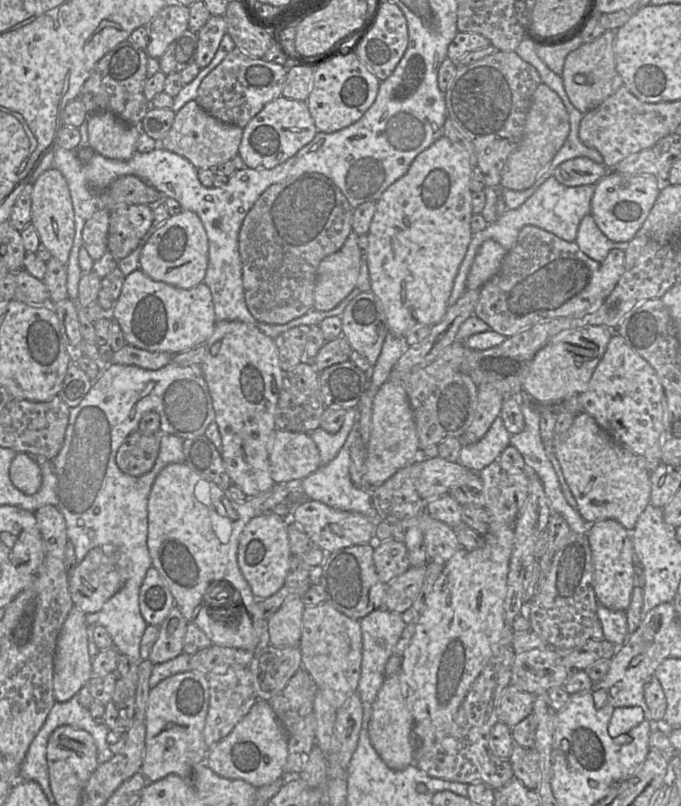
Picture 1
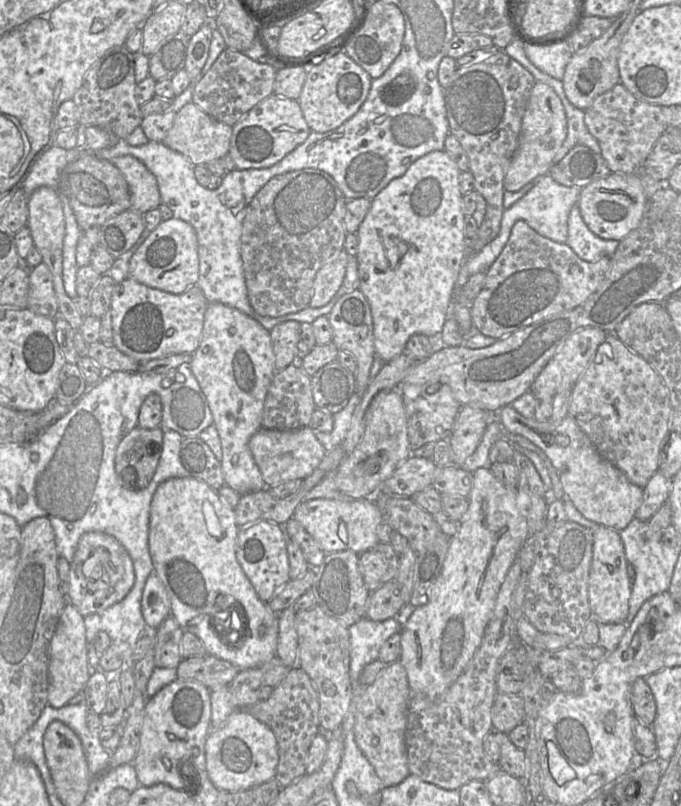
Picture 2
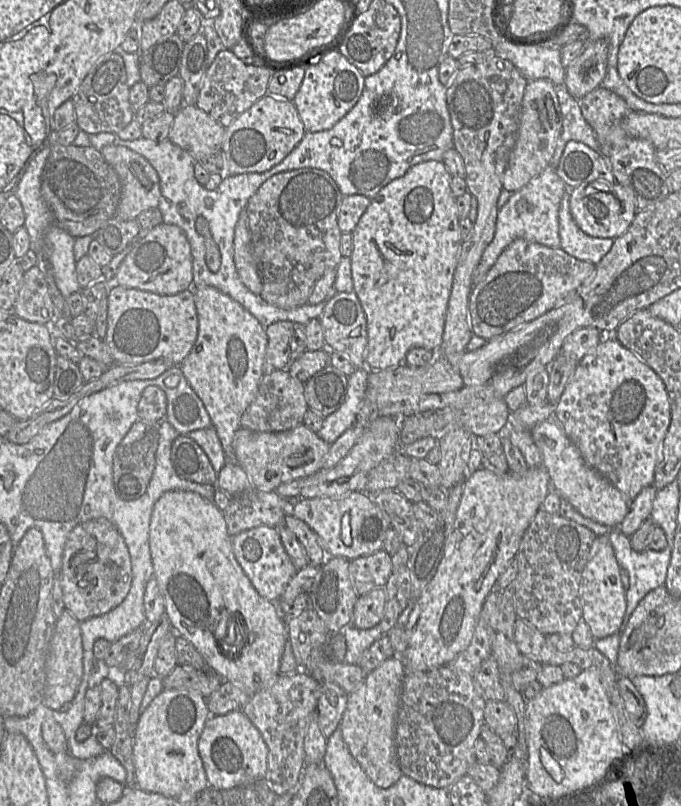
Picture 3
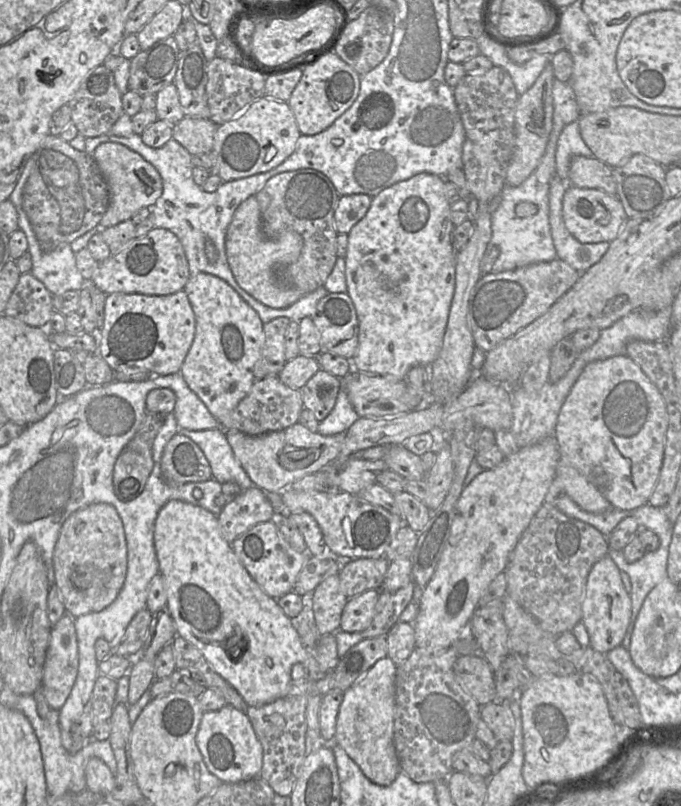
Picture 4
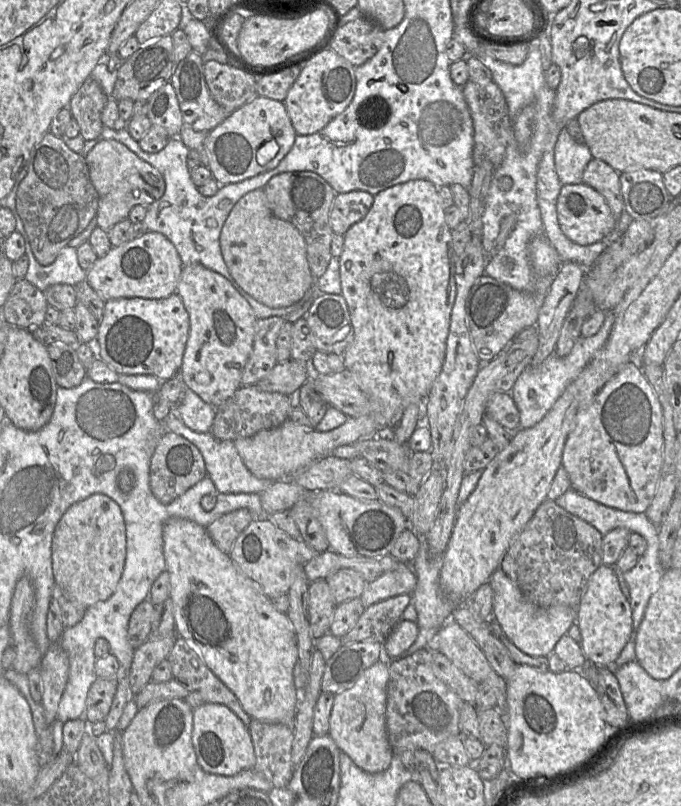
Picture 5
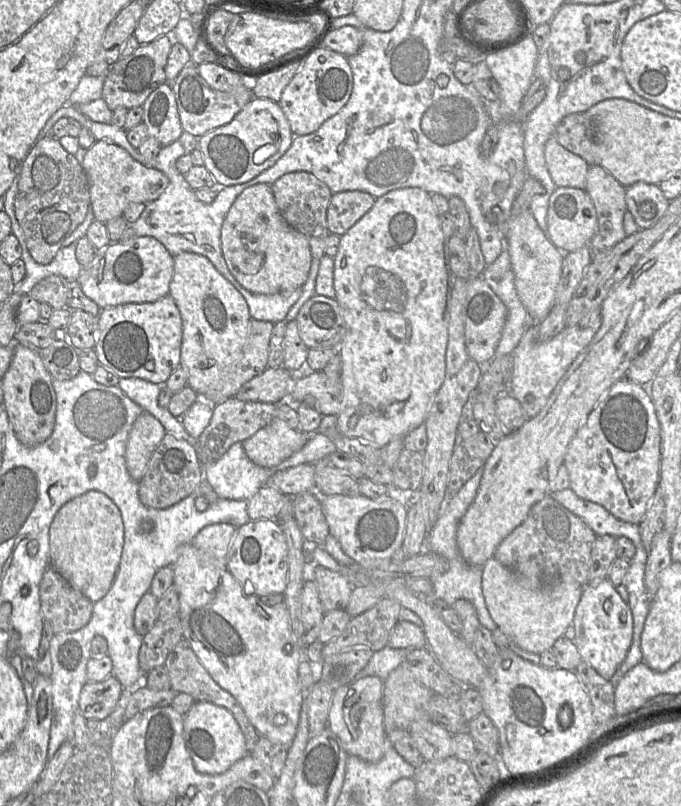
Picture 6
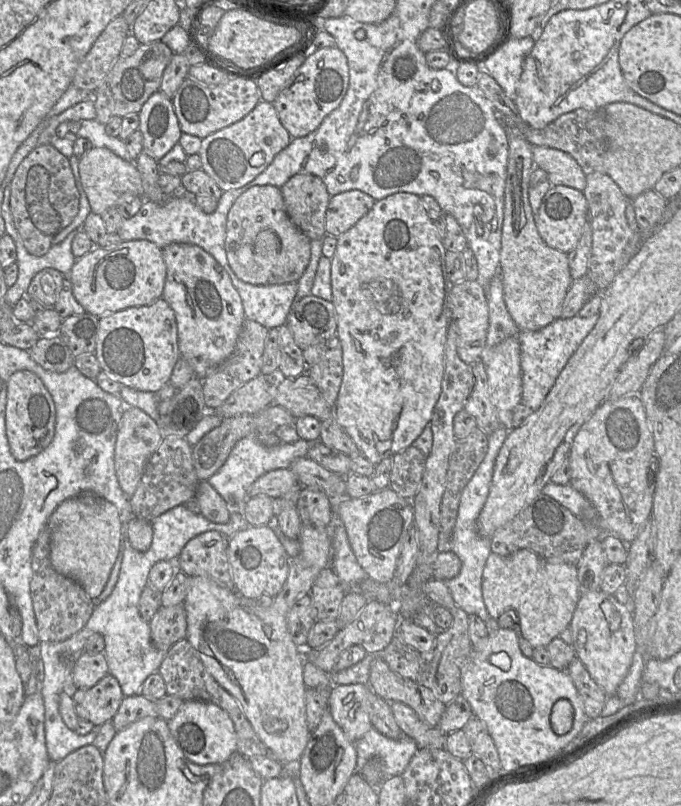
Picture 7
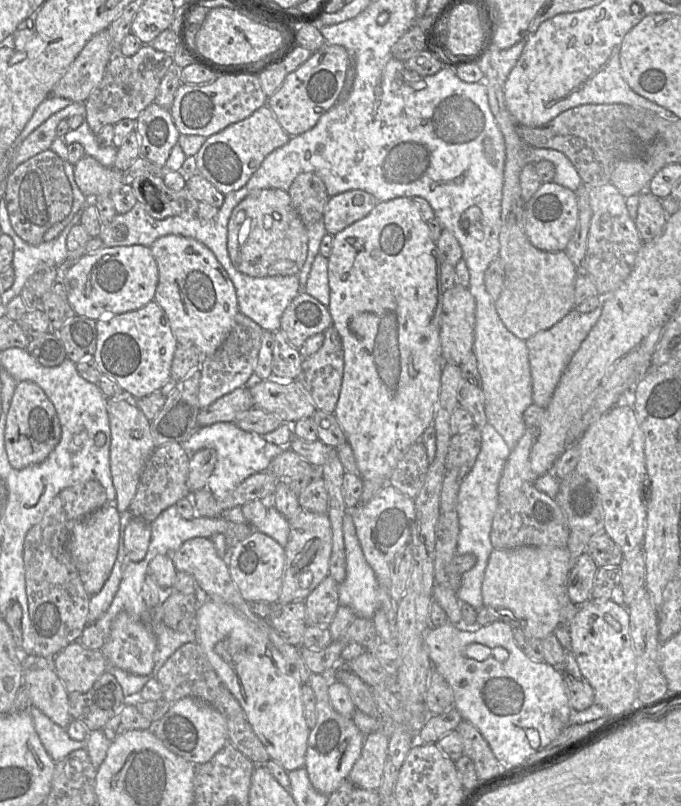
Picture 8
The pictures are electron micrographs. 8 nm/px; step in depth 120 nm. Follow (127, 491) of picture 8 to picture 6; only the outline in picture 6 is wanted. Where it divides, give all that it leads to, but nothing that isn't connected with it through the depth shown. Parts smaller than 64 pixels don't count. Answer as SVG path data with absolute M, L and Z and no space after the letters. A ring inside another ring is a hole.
M142 412L135 420L125 451L127 471L133 480L139 482L143 478L152 454L165 433L160 421L148 412Z

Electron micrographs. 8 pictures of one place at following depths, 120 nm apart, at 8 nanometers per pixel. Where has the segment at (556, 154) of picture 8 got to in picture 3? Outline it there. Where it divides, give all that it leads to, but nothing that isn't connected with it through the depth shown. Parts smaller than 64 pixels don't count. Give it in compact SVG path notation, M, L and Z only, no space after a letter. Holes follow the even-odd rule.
M565 84L555 86L561 113L561 133L551 159L551 166L556 168L568 142L581 142L595 151L600 151L596 135L582 115L580 104L567 91Z

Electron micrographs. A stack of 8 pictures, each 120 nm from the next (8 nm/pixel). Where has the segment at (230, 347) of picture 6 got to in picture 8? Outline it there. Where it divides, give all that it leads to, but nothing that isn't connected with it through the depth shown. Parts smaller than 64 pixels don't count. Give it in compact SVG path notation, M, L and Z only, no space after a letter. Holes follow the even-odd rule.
M165 235L151 246L159 270L154 301L168 318L177 343L194 347L202 357L212 355L226 339L239 312L235 287L213 252L201 242Z

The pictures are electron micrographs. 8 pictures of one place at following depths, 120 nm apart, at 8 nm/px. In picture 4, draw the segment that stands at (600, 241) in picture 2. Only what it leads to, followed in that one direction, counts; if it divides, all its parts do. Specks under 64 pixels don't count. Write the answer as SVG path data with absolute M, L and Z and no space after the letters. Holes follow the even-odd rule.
M554 175L549 187L549 224L557 258L582 273L595 264L607 251L610 242L581 243L567 230L562 201L567 184Z

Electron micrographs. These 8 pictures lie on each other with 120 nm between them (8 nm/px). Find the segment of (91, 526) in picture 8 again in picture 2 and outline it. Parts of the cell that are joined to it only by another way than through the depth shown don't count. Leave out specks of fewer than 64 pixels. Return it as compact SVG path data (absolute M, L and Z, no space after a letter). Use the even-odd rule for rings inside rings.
M99 531L86 532L80 537L70 563L67 599L83 617L120 602L129 593L134 581L131 557L115 537Z

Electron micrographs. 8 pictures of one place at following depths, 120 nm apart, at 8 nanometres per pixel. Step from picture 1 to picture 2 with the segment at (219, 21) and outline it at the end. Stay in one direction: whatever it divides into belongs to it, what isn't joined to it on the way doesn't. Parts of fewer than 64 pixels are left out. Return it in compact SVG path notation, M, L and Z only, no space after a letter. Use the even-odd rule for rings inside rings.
M208 21L189 39L184 69L191 79L200 74L207 61L212 33L213 23Z

